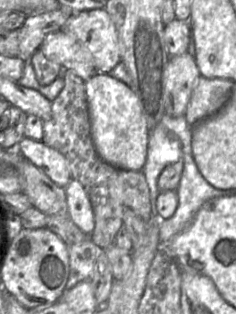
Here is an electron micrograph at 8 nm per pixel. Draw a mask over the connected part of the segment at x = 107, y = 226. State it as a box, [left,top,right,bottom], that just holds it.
[42,69,152,249]

